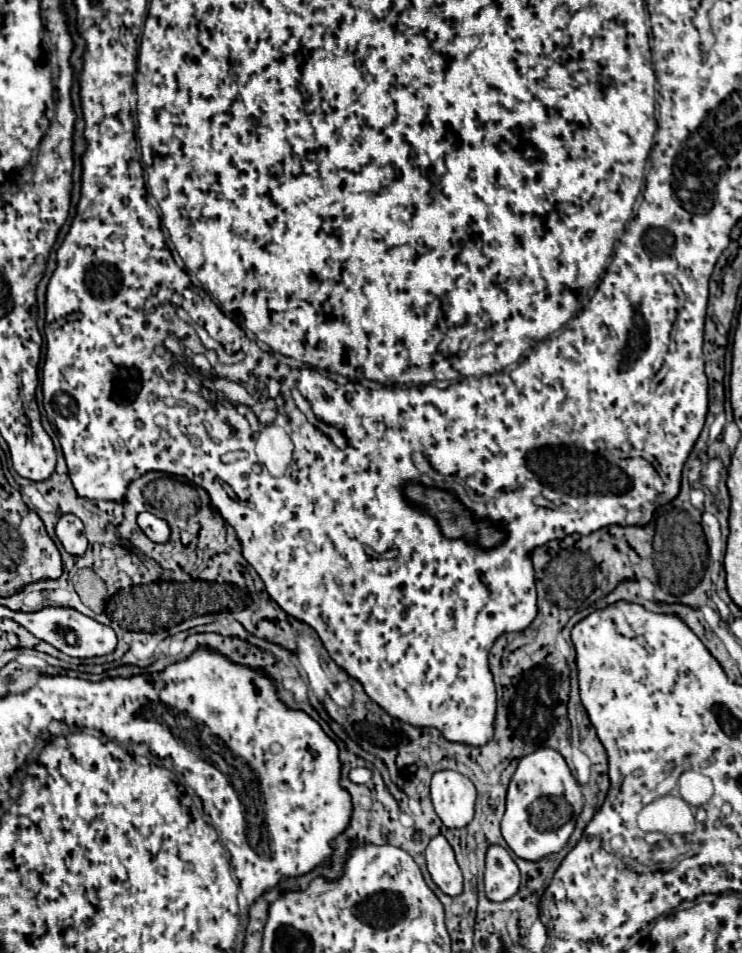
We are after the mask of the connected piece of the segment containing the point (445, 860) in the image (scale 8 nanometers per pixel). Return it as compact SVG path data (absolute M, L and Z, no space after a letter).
M437 835L431 839L425 851L425 857L427 857L427 869L431 873L433 883L451 897L459 895L463 891L463 875L455 861L451 845L443 835Z

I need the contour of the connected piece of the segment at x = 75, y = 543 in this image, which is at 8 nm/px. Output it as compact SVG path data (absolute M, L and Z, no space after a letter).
M61 515L55 533L59 541L63 543L65 551L71 555L85 555L87 551L87 537L83 533L83 523L75 515Z

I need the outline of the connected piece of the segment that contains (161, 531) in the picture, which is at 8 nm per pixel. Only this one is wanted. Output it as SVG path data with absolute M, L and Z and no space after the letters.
M139 513L137 515L137 523L141 527L141 531L155 543L167 543L171 537L171 527L167 525L167 521L155 517L153 513Z

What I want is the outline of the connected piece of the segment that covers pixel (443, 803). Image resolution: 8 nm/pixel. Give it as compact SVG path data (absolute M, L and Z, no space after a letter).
M437 771L431 779L431 799L447 827L465 827L473 819L475 785L461 773Z

